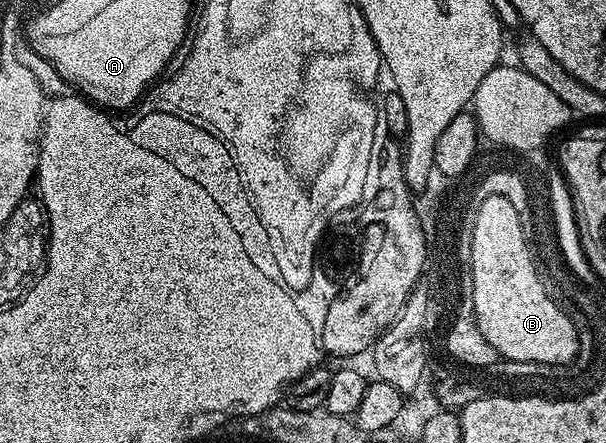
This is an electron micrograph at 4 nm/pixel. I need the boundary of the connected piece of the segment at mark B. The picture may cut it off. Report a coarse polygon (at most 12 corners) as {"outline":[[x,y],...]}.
{"outline":[[510,199],[474,219],[476,323],[505,361],[572,363]]}

